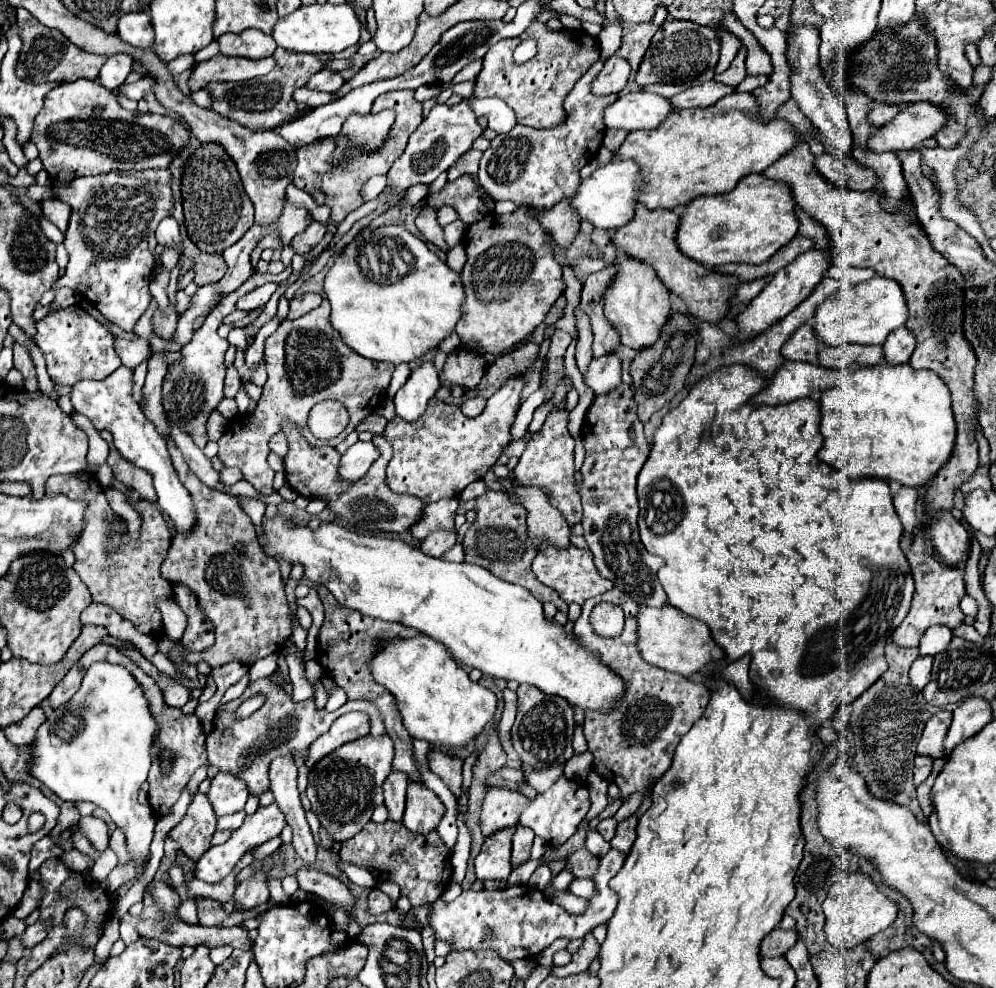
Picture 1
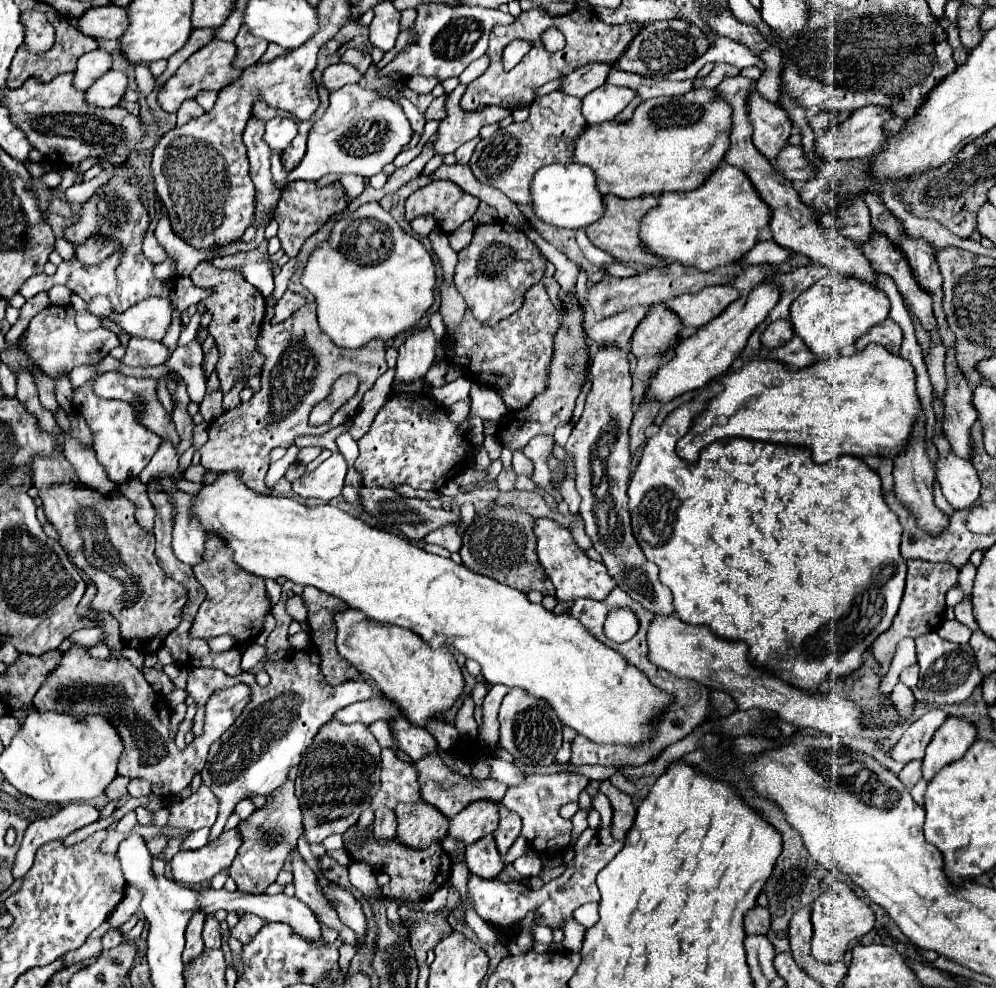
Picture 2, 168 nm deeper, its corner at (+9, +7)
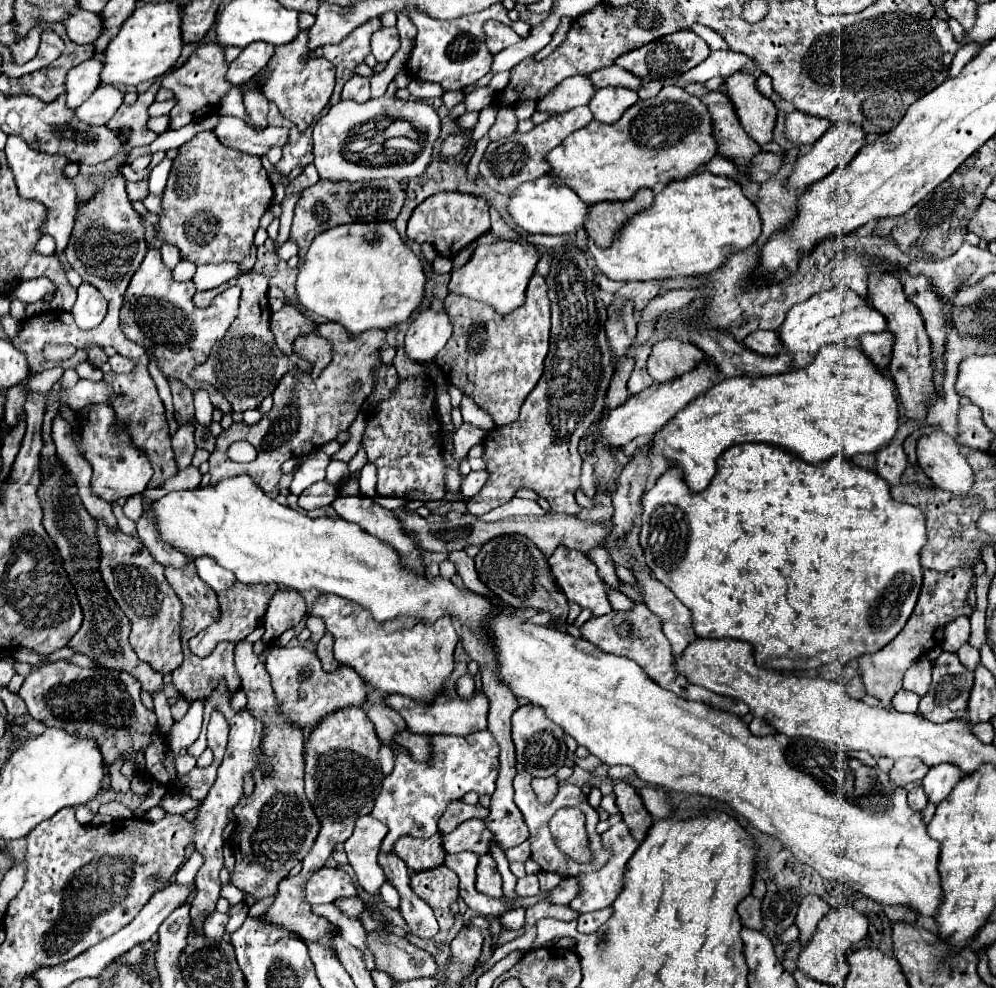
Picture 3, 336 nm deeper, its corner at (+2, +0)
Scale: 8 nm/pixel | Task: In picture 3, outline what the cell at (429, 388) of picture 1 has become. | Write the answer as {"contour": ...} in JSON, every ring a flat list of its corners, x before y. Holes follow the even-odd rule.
{"contour":[[419,311,405,333,405,353,411,361,431,361,453,333,447,311]]}

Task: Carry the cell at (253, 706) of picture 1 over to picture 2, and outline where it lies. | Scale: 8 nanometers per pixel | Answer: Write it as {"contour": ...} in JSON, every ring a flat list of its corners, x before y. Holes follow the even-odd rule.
{"contour":[[72,646,64,654,56,672,52,672,52,676,48,676,48,680,44,680,44,684,36,692,34,706,40,712,70,710,74,714,100,712,108,716,108,720,116,724,116,730,120,732,126,746,124,760,120,760,120,776,148,780,152,784,152,794,166,798,180,794,180,790,192,782,192,776,204,768,210,744,218,740,246,708,244,696,248,704,252,696,246,684,236,684,232,688,214,692,206,702,206,722,202,738,194,738,190,744,186,744,184,750,180,750,170,734,168,702,152,690,142,672,128,658,98,660,88,652,88,648]]}

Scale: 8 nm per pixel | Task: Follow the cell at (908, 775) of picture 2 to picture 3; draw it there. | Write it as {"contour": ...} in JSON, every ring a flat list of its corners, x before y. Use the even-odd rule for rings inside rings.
{"contour":[[917,787,917,789,909,791,909,805,913,805,915,811,923,811,923,809,925,809,925,805,927,805,927,797,925,797,923,787]]}

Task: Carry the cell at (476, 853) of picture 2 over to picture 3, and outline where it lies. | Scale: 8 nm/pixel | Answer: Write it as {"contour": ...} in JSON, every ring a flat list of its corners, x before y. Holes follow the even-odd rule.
{"contour":[[485,853,479,857,479,867,477,867,477,891,489,897,503,897,501,891,501,875,497,871,497,865,491,857,491,853]]}

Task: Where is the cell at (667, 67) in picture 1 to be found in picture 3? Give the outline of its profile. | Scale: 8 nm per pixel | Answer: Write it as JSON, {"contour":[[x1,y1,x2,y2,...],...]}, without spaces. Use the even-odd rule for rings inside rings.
{"contour":[[679,31,665,35,655,43,647,43,647,47,639,47,631,53,621,55,619,59,615,59,615,65,623,67,625,71,633,73,639,79,671,79,683,75,691,67,705,61,707,55,709,55,709,45,699,35,695,35,693,31]]}

